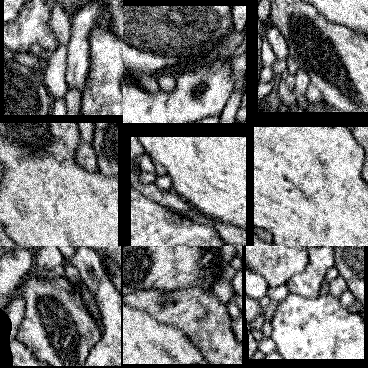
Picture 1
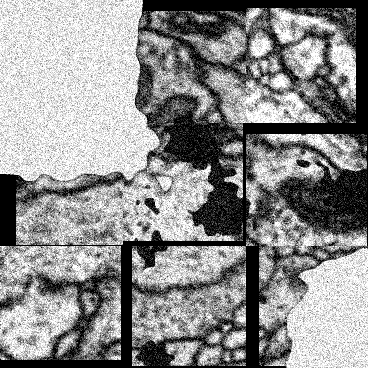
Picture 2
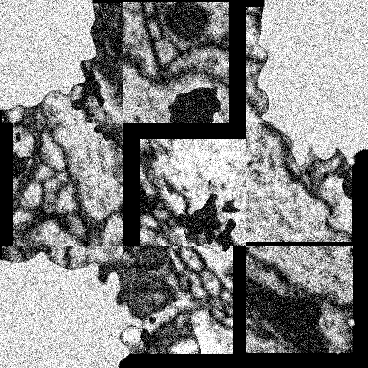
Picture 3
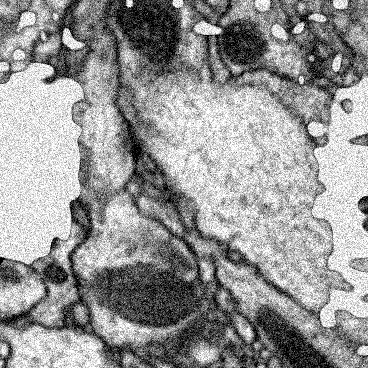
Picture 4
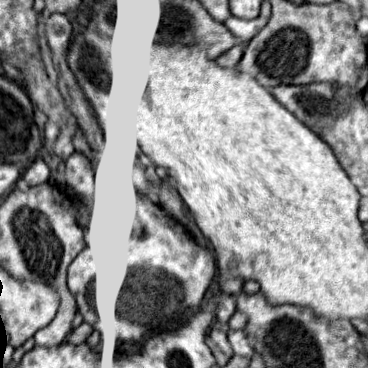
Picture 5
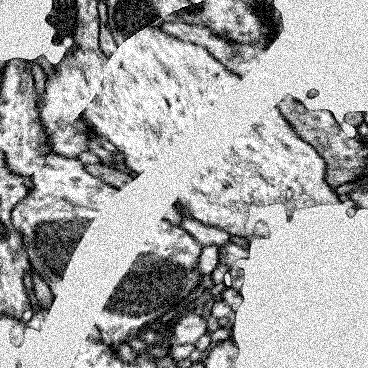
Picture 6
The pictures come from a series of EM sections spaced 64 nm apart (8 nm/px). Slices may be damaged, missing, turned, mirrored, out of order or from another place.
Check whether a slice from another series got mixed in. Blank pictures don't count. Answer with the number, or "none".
none

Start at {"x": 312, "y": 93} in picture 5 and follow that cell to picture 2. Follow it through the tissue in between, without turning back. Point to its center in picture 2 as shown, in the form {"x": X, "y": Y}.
{"x": 136, "y": 319}

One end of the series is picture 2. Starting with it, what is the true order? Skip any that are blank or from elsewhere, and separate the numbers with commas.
2, 3, 4, 6, 1, 5

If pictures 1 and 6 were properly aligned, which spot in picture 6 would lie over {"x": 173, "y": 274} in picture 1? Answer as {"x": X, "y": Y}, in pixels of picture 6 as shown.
{"x": 237, "y": 22}

